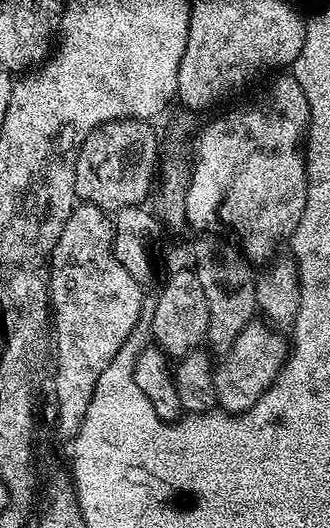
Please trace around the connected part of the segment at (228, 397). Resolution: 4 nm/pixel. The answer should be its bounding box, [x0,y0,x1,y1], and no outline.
[212,321,289,415]

